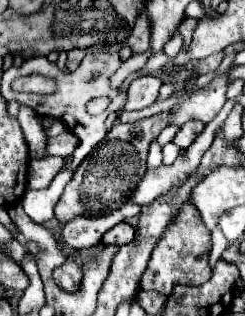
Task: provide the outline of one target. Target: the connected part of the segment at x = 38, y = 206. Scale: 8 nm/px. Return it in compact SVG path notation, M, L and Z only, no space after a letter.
M73 153L73 161L53 179L53 183L47 189L41 191L27 191L23 197L23 209L31 217L33 223L45 225L53 217L53 207L59 201L65 185L73 177L73 171L77 169L77 153Z

